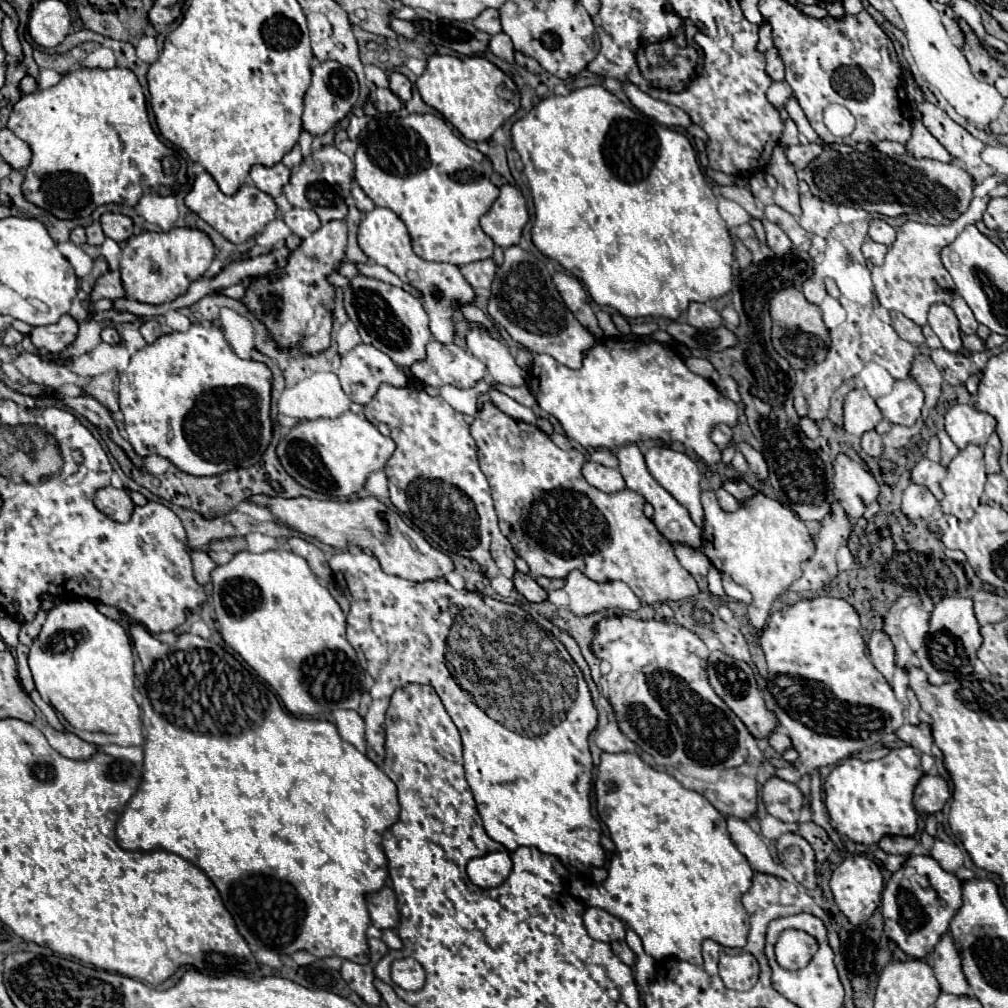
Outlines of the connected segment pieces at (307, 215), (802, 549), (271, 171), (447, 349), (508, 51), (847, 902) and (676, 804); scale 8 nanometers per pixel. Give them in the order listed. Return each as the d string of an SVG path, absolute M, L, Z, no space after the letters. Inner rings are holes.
M291 209L289 213L283 215L283 221L301 239L311 237L321 227L317 213L311 211L311 209Z
M713 491L701 493L701 503L705 509L703 527L703 549L709 561L721 571L731 575L731 579L751 591L753 601L749 605L749 621L753 627L763 629L771 603L801 577L801 565L809 561L815 553L815 543L805 527L805 523L783 507L779 501L755 495L745 507L735 513L727 513L715 499Z
M277 163L273 167L253 167L251 169L251 181L271 197L279 197L283 193L283 185L291 179L291 169L287 169L283 163Z
M433 339L427 345L427 357L411 365L411 373L423 385L453 385L459 389L467 389L485 377L487 367L471 351L461 349L455 343L443 345Z
M497 33L497 35L493 35L491 37L491 41L489 41L489 49L497 55L497 57L501 57L501 59L505 59L505 61L513 61L513 45L511 45L511 37L507 37L507 33Z
M853 854L845 857L837 867L837 871L831 873L829 887L833 891L833 899L838 909L846 915L850 923L857 926L868 920L868 917L873 915L873 911L879 907L881 891L883 891L883 875L877 863L873 863L863 854Z
M601 753L601 773L597 771L597 779L595 779L595 805L597 805L597 813L601 817L601 821L609 827L611 839L615 843L615 851L609 864L609 877L603 883L603 889L607 891L607 897L601 897L601 905L603 909L607 909L611 915L623 919L643 941L643 949L647 955L655 957L655 959L665 959L665 957L675 957L693 965L701 965L703 957L701 957L701 943L705 939L713 939L715 943L723 945L723 947L743 947L747 943L747 931L749 931L749 923L747 923L747 913L741 905L741 895L751 887L751 879L753 879L753 869L747 863L745 855L739 853L739 849L735 847L735 843L729 837L727 831L727 823L725 817L697 791L685 789L681 787L681 783L677 783L669 773L661 773L649 765L645 765L637 755L633 753Z

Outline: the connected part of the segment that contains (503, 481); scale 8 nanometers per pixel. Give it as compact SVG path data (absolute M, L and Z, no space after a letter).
M485 403L471 425L471 435L477 443L477 457L483 475L487 477L503 535L511 541L515 553L529 563L531 573L565 579L571 569L581 569L593 581L625 581L643 603L681 601L695 597L699 587L687 573L673 551L673 545L655 529L653 521L643 513L643 497L631 489L619 493L603 493L589 485L581 475L585 455L577 449L559 449L537 425L517 421L493 403Z

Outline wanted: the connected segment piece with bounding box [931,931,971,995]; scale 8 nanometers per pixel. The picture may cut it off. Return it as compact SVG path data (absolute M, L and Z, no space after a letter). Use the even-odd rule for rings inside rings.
M949 931L935 945L935 949L931 953L931 961L933 961L935 977L941 983L941 989L945 993L971 995L971 987L967 985L967 979L963 977L961 957L953 945L953 937Z

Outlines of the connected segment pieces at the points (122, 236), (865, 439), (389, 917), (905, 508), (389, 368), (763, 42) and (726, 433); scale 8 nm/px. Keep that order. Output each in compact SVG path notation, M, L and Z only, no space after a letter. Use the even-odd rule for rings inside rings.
M103 213L99 221L101 221L101 227L103 227L103 233L117 243L123 243L133 235L133 221L127 215Z
M867 431L861 437L861 447L867 455L871 457L879 457L883 453L883 443L881 443L881 435L877 431Z
M383 887L375 895L367 897L367 907L371 921L377 929L395 929L399 925L399 911L397 911L397 901L395 893L389 887Z
M909 483L909 487L903 493L903 503L901 503L901 511L909 519L929 517L935 511L935 507L937 507L937 499L933 497L929 489L923 489L923 485Z
M365 343L357 345L341 357L337 377L349 399L361 405L375 397L381 383L389 383L393 387L409 385L407 377L383 351Z
M765 21L759 29L759 51L767 51L769 47L773 47L773 41L771 41L771 25Z
M715 425L715 429L711 431L711 439L719 449L723 449L725 445L733 443L733 431L727 425Z

